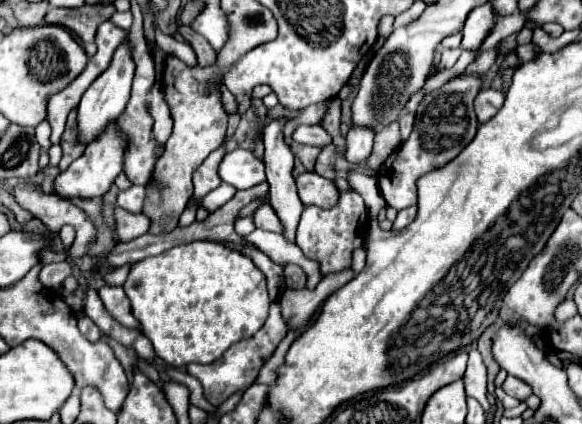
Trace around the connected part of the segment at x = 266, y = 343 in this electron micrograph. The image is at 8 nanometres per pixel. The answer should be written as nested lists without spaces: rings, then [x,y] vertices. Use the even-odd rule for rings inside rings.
[[[273,302],[267,322],[263,324],[263,328],[253,338],[247,338],[247,340],[241,340],[241,342],[233,344],[229,348],[227,356],[223,356],[221,360],[217,360],[213,364],[207,364],[207,366],[205,364],[189,364],[187,372],[201,382],[207,402],[211,402],[213,406],[221,406],[231,394],[235,394],[239,390],[245,390],[247,386],[251,386],[255,382],[261,366],[265,364],[263,356],[271,356],[273,350],[277,348],[277,344],[285,338],[285,334],[287,334],[287,326],[285,326],[285,322],[279,314],[277,302]]]

